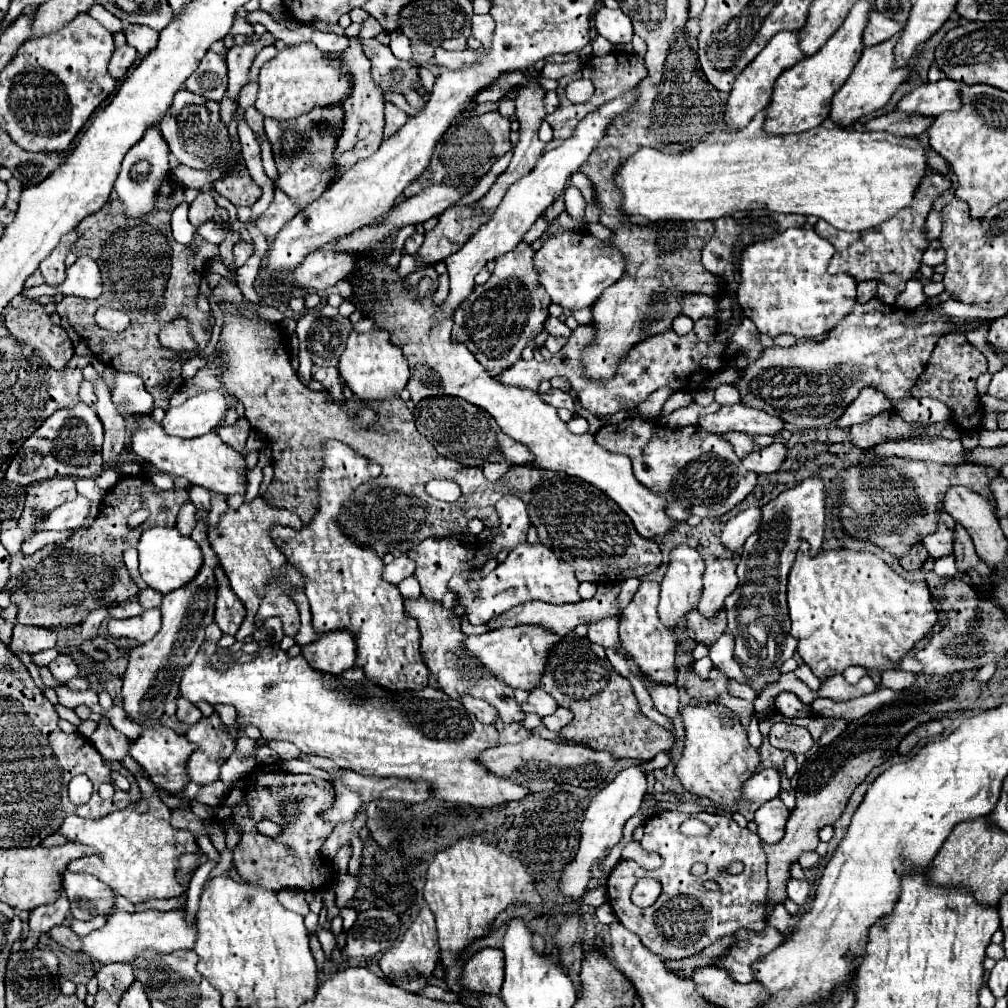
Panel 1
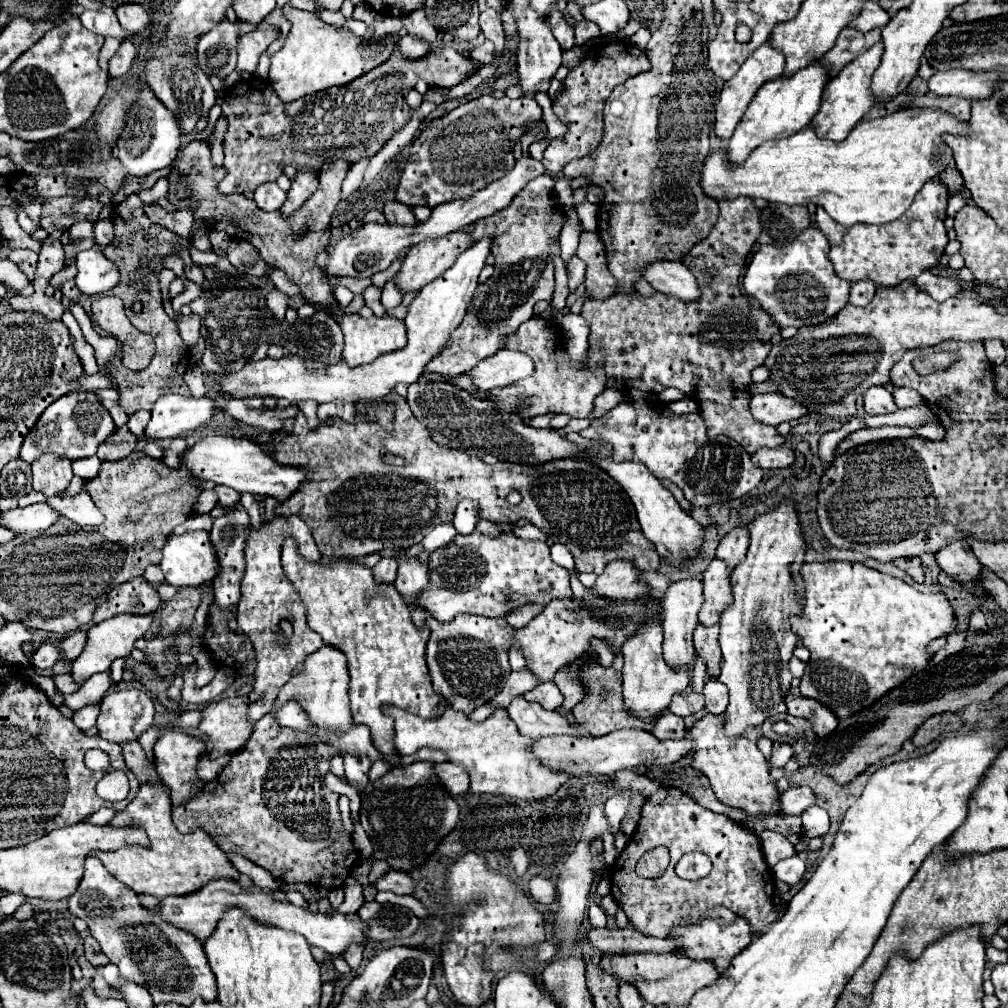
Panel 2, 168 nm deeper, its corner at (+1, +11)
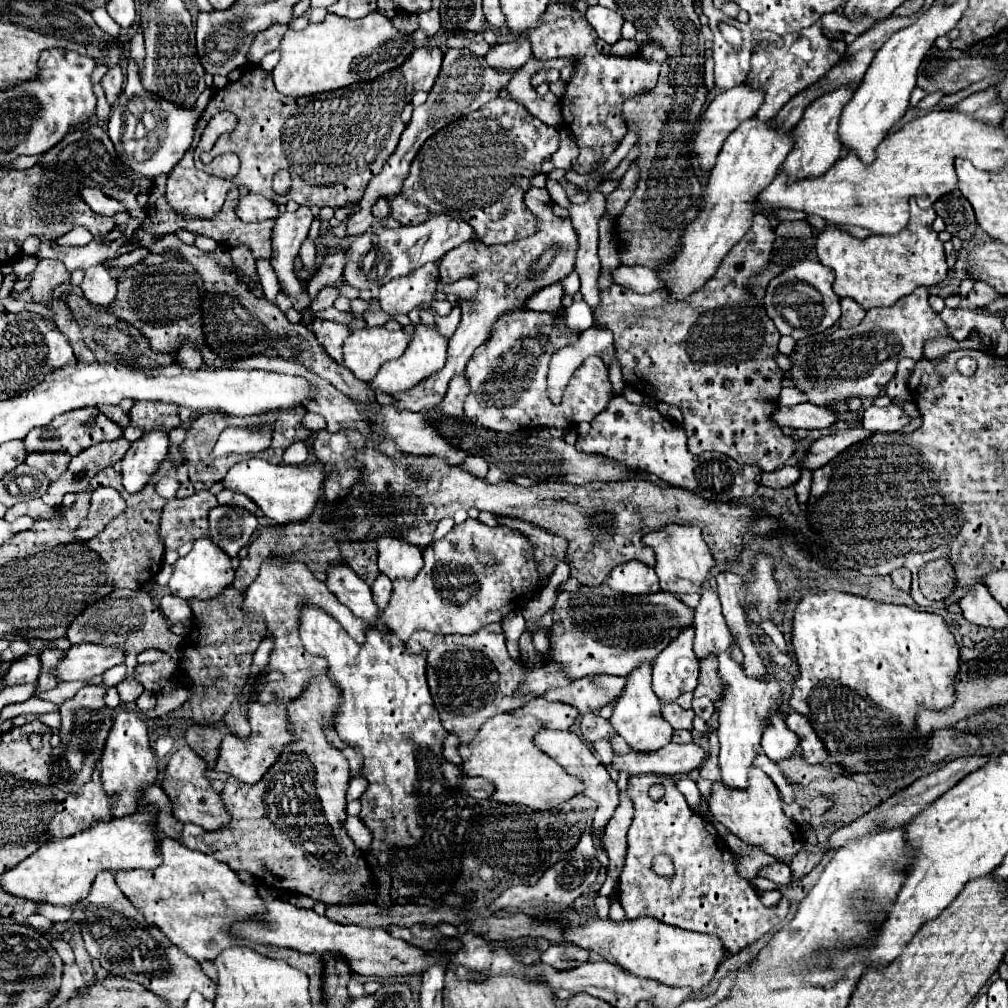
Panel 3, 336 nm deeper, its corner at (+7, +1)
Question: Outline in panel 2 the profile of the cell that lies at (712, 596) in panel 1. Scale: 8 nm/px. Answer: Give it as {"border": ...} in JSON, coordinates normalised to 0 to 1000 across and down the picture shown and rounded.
{"border":[[[708,553],[696,572],[698,578],[698,600],[694,604],[694,618],[708,620],[714,614],[714,608],[726,596],[724,566],[718,555]]]}

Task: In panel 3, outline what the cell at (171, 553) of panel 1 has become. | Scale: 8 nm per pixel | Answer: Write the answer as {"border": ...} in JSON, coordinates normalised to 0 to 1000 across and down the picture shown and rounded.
{"border":[[[196,535],[192,537],[190,547],[183,555],[175,557],[167,582],[175,592],[181,592],[181,594],[212,594],[224,582],[228,582],[232,572],[234,572],[234,566],[230,564],[228,553],[218,543],[214,543],[208,535]]]}

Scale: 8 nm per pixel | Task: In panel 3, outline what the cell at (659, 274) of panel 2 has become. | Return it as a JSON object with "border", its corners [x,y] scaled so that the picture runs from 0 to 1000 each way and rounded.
{"border":[[[615,263],[613,267],[609,267],[609,281],[621,287],[627,287],[631,291],[645,291],[645,289],[657,287],[657,279],[653,277],[651,269],[635,263],[629,263],[629,265]]]}

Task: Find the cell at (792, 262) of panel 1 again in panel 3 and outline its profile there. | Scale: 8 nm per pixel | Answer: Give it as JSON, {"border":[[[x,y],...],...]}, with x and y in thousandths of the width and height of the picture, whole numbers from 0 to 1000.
{"border":[[[794,259],[776,273],[768,275],[760,285],[758,305],[768,318],[774,332],[786,332],[788,336],[798,336],[823,326],[833,316],[833,297],[825,289],[827,271],[810,259]]]}

